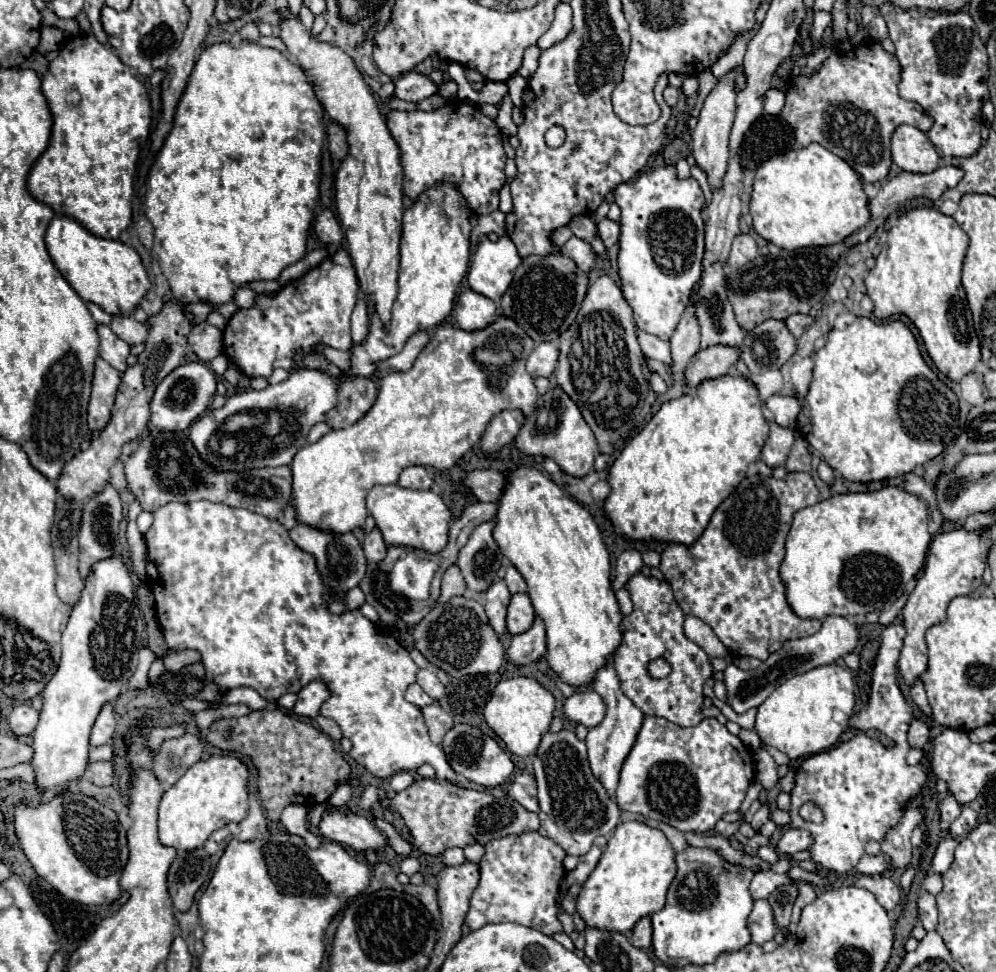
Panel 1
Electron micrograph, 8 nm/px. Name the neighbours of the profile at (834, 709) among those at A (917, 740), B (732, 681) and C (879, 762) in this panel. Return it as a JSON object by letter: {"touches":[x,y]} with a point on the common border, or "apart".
{"A":"apart","B":{"touches":[796,675]},"C":{"touches":[815,753]}}

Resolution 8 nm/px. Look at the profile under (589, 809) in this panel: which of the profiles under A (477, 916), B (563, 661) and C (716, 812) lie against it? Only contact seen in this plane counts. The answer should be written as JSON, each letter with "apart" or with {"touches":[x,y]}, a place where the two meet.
{"A":{"touches":[557,844]},"B":"apart","C":{"touches":[618,805]}}

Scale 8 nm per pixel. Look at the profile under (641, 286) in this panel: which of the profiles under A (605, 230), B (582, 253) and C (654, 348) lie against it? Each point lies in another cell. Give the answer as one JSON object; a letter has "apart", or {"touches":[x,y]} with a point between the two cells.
{"A":{"touches":[620,231]},"B":"apart","C":{"touches":[652,334]}}

